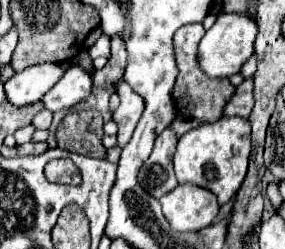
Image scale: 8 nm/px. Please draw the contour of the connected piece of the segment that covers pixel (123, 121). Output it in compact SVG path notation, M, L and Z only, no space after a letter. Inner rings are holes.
M124 81L116 85L116 93L120 95L120 107L112 113L112 119L118 123L118 145L112 149L106 149L106 161L115 165L120 159L120 151L124 149L124 143L132 139L132 131L136 129L136 123L140 121L140 115L144 113L144 99L132 91L132 87Z

